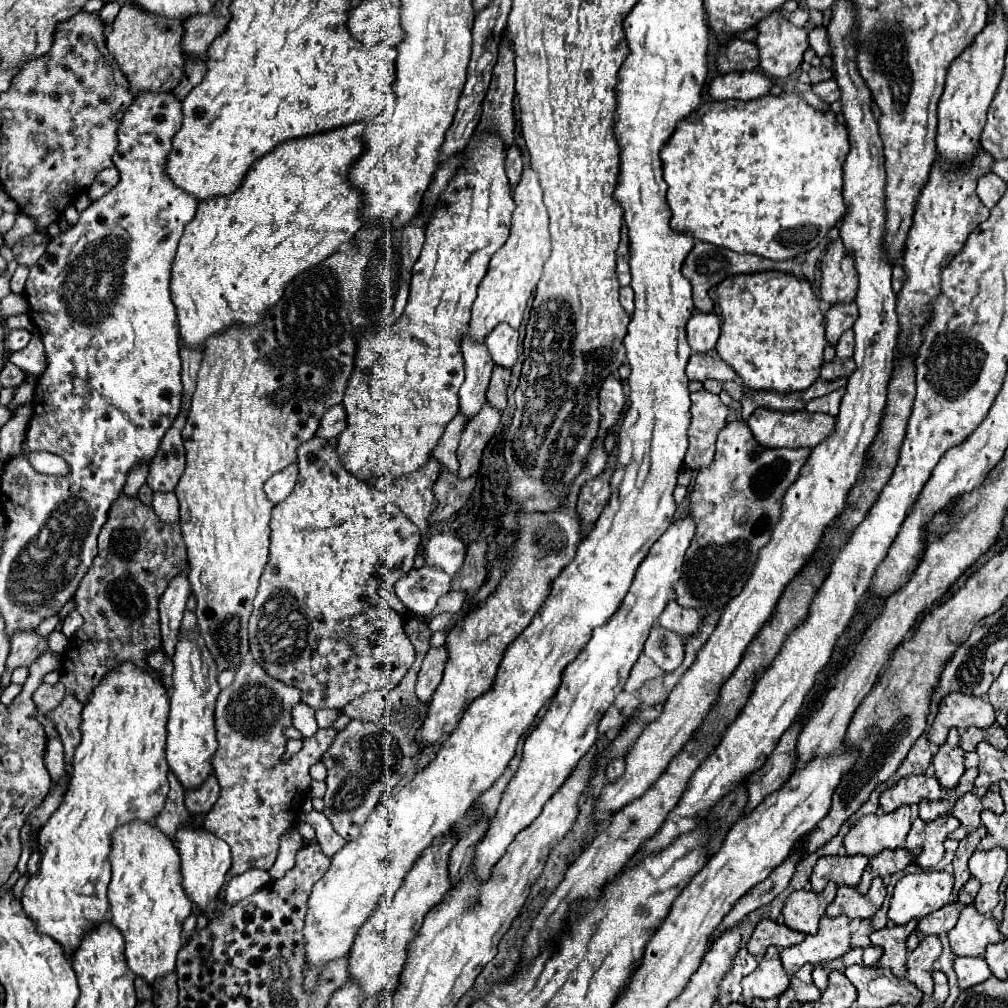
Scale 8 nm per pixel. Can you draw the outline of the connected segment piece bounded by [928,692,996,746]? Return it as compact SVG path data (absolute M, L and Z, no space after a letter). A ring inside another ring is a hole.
M952 692L950 696L942 700L938 716L932 728L928 730L928 740L942 746L946 742L950 728L958 728L958 730L966 730L970 726L988 728L994 724L994 720L996 716L994 716L994 708L990 702L978 696Z

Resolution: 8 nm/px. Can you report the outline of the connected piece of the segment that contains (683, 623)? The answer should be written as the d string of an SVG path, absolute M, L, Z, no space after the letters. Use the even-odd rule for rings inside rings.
M670 600L664 608L664 612L660 614L658 622L664 628L670 628L672 632L678 632L680 636L688 638L696 632L696 628L702 622L702 616L694 610L694 608L682 608L676 600Z

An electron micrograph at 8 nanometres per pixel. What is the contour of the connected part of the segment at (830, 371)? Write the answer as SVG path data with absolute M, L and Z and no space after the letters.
M834 358L832 362L824 364L820 378L826 380L826 382L832 382L832 380L836 380L840 376L850 376L852 372L854 372L854 362L852 360L838 360L838 358Z

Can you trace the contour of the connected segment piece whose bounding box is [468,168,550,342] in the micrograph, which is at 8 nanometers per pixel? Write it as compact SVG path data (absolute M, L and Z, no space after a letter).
M524 168L522 180L512 190L512 198L516 202L516 208L512 212L510 236L504 242L504 246L498 252L494 252L488 274L480 282L478 298L472 306L472 320L468 330L472 342L482 342L500 322L506 322L514 330L518 330L528 298L536 290L536 284L542 276L542 264L546 262L546 256L550 256L548 216L542 204L542 188L538 184L538 174L532 168Z

